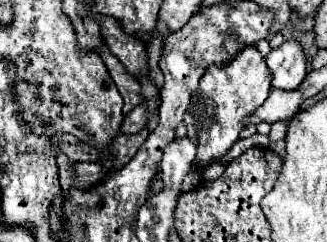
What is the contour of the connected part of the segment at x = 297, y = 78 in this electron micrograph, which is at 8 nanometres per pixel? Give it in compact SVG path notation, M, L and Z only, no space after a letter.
M293 39L283 41L277 49L271 49L265 61L273 73L273 87L277 89L297 89L307 75L307 59L303 55L301 45Z

